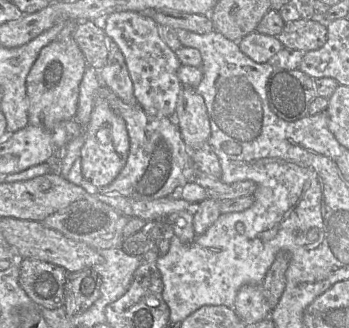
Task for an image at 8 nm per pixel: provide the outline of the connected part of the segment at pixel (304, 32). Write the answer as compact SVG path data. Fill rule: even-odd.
M300 18L285 23L277 36L284 47L300 50L304 53L320 49L327 41L327 25Z

